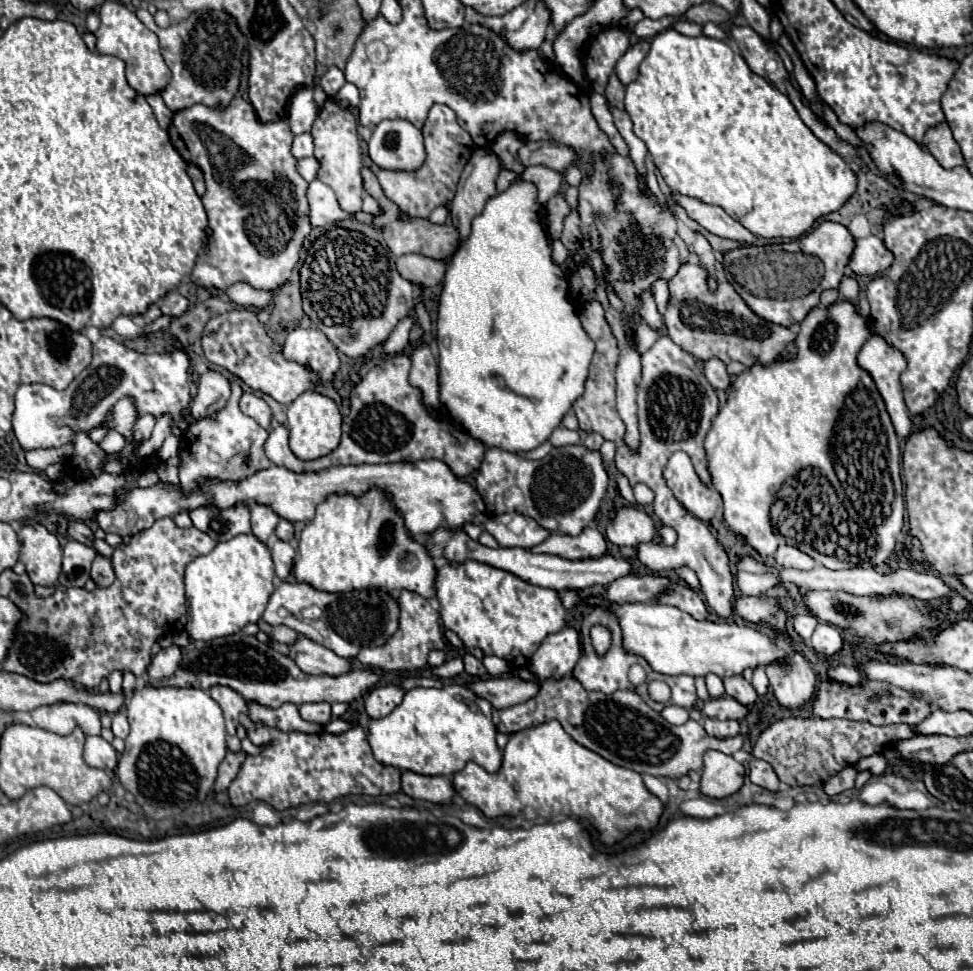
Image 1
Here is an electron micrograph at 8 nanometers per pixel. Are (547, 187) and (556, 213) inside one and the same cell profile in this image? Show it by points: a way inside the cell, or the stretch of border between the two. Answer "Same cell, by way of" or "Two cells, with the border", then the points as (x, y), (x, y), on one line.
Two cells, with the border (543, 206), (553, 196), (556, 196), (557, 194), (563, 192)

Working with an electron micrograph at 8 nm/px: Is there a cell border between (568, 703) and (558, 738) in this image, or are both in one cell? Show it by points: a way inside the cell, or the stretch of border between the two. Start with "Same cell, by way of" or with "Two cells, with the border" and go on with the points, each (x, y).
Two cells, with the border (509, 735), (519, 730), (524, 730), (529, 726), (536, 726), (549, 720), (558, 720), (565, 729), (565, 732), (575, 742), (596, 752), (608, 761)

